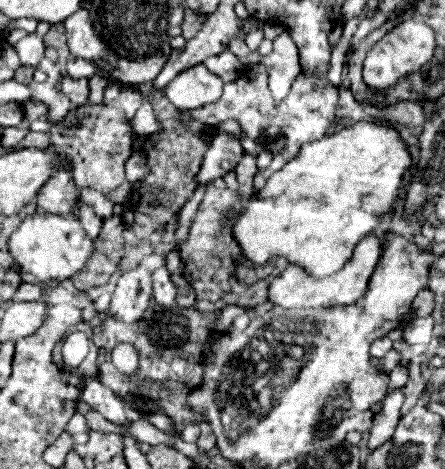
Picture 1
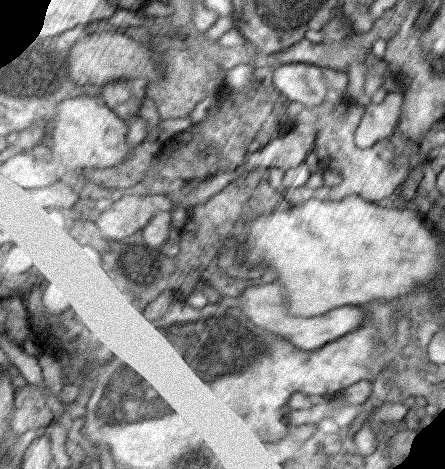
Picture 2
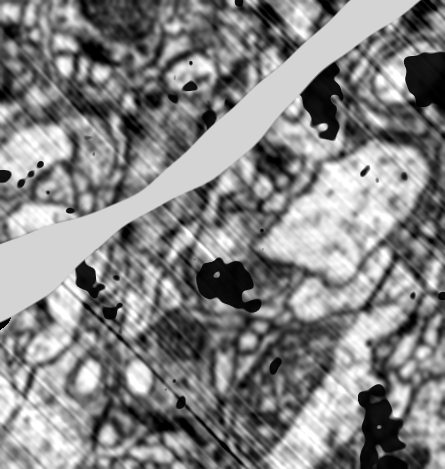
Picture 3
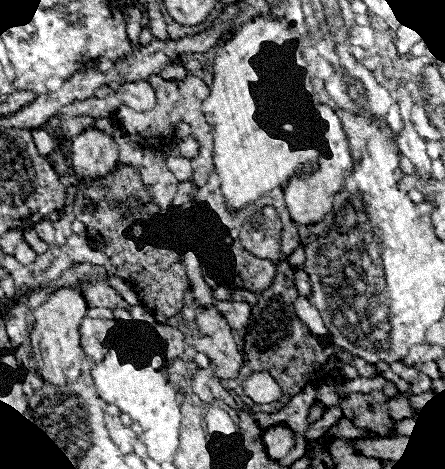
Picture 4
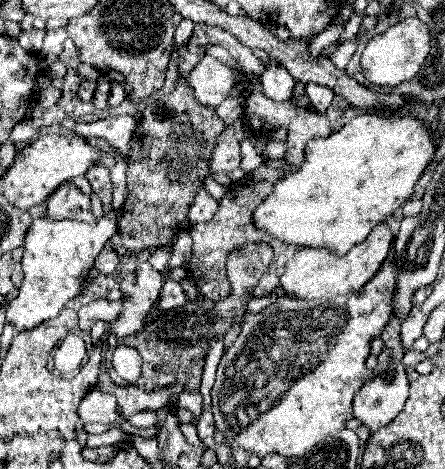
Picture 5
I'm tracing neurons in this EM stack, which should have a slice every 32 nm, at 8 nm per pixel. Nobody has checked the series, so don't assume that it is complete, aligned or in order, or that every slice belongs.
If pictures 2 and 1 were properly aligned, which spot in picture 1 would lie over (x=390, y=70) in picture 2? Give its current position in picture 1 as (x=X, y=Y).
(x=261, y=20)

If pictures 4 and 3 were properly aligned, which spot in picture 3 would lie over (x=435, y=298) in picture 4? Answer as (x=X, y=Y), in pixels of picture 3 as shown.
(x=315, y=454)

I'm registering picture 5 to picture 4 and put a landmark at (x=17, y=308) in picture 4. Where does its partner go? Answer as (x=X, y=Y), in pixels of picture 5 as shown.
(x=37, y=120)

